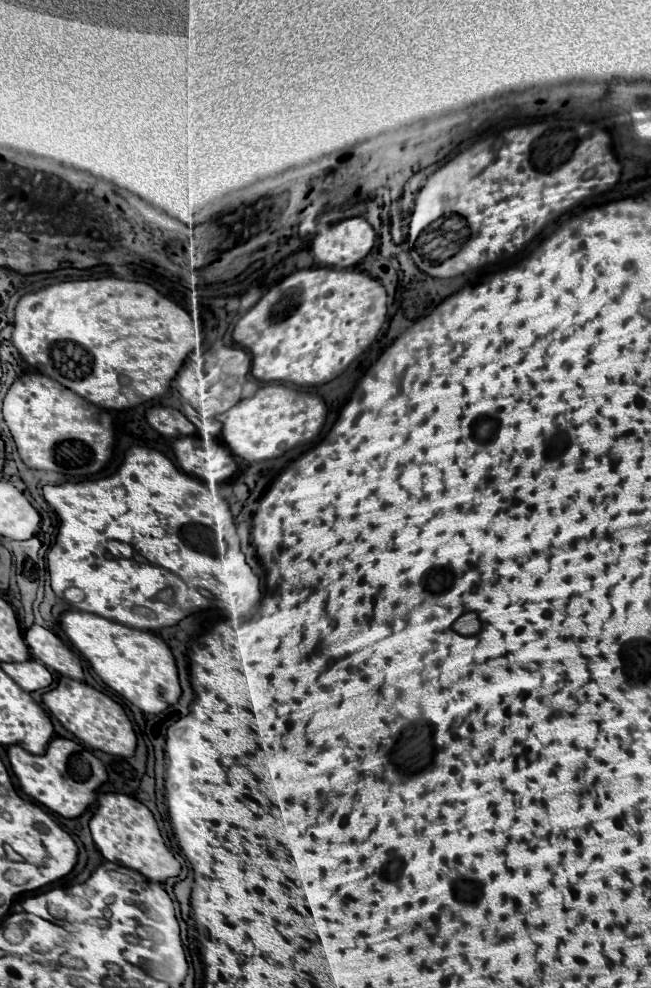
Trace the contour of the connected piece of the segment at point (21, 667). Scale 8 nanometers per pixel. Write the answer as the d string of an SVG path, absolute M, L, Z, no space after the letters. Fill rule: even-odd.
M27 660L27 662L11 662L11 664L1 664L3 672L19 684L25 692L35 692L41 688L47 688L53 682L51 672L39 662L39 660Z

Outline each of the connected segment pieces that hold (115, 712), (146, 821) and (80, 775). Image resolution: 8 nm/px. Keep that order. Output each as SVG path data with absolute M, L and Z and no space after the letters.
M61 678L57 688L43 694L43 704L63 724L63 728L67 728L89 748L121 758L129 758L135 754L135 732L125 710L115 700L91 688L89 684L71 678Z
M117 792L101 794L97 798L97 812L89 822L89 828L93 834L93 842L97 844L103 858L109 862L137 870L145 878L155 882L165 882L167 878L177 876L181 870L179 862L165 846L149 808L127 794L117 794Z
M53 738L43 756L29 754L21 746L9 746L9 762L23 792L63 818L81 816L95 800L95 790L107 780L105 766L81 744L67 738Z

